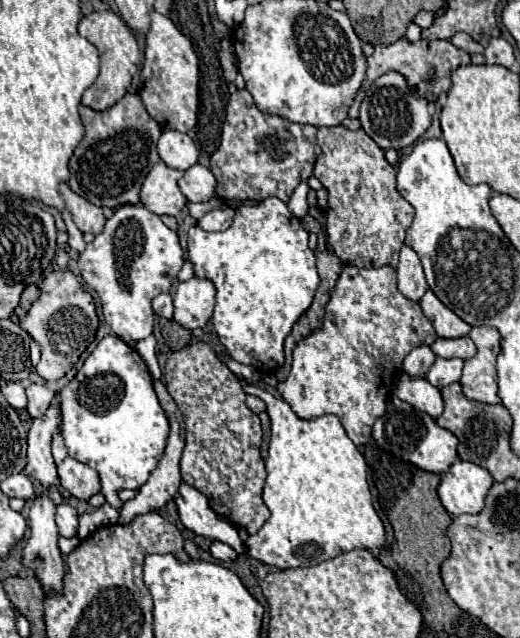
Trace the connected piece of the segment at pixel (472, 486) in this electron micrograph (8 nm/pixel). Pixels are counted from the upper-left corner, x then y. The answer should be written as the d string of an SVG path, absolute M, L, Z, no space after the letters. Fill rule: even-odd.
M458 459L442 475L438 497L450 515L480 513L492 483L494 479L484 467Z

